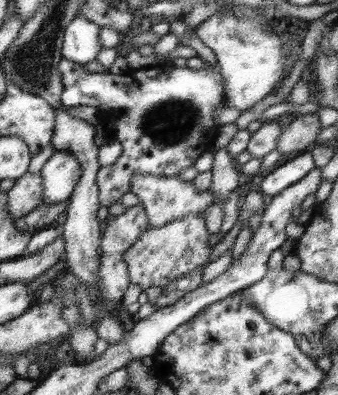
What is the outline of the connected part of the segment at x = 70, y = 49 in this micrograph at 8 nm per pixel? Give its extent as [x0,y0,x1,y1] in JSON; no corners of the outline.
[62,16,103,65]

